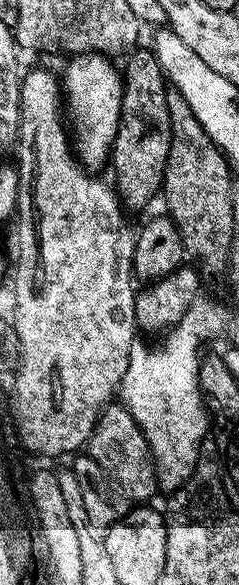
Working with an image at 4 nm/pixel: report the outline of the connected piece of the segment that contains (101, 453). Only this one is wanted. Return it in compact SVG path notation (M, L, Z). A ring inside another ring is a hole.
M107 406L99 414L94 431L88 440L88 454L115 484L118 482L124 490L130 491L132 498L138 499L134 501L149 500L146 498L154 491L153 485L150 484L150 471L152 475L150 446L132 413L126 410L125 406L114 406Z

